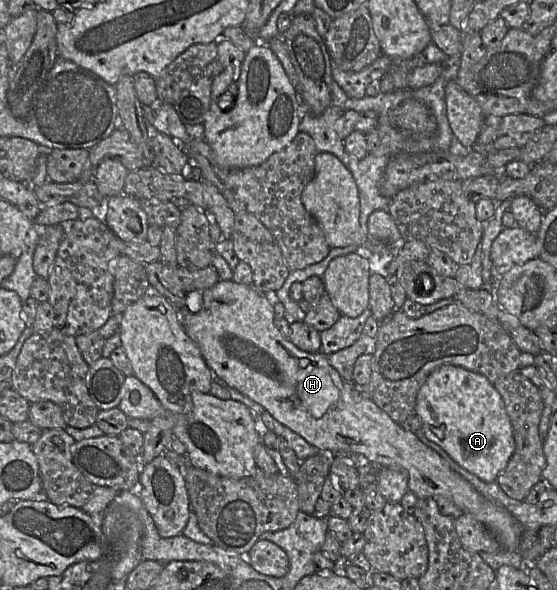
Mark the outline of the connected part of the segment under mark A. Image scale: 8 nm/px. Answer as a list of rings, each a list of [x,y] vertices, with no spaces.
[[[454,365],[434,370],[421,386],[416,400],[415,414],[421,420],[421,431],[439,445],[457,464],[484,482],[494,482],[507,466],[515,450],[510,418],[500,393],[484,375]]]

